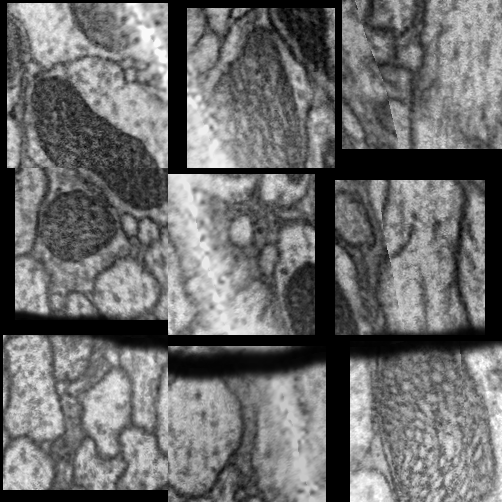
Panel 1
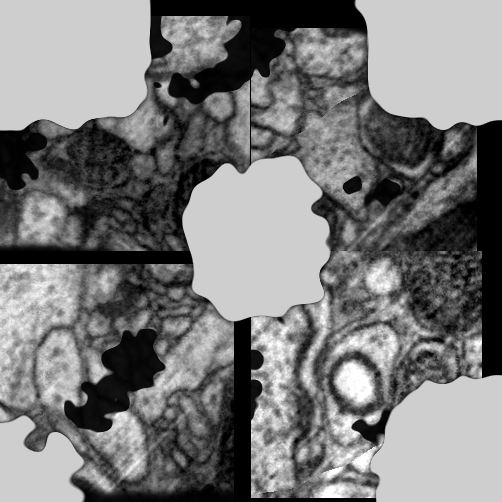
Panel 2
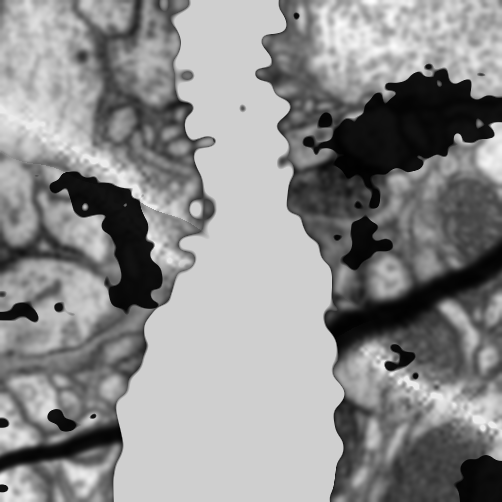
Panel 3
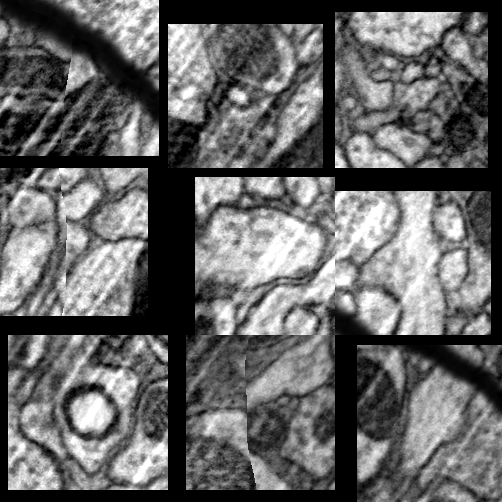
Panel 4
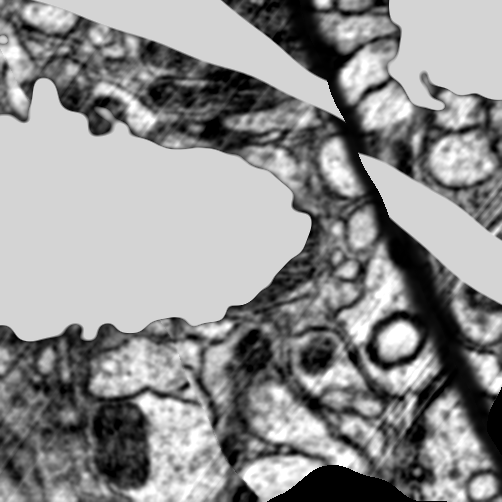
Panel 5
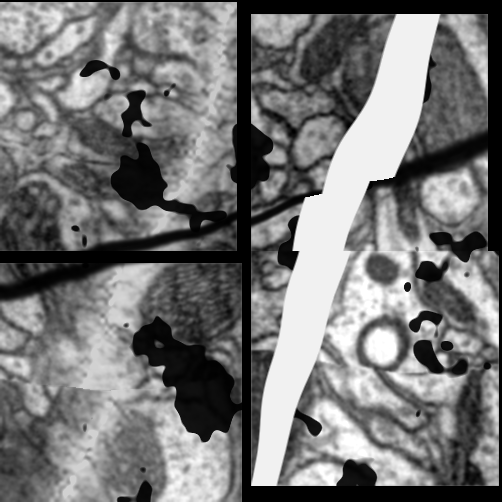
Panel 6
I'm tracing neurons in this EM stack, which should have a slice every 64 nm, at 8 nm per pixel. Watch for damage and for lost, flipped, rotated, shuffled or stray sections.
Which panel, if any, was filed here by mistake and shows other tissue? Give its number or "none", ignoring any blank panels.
1

